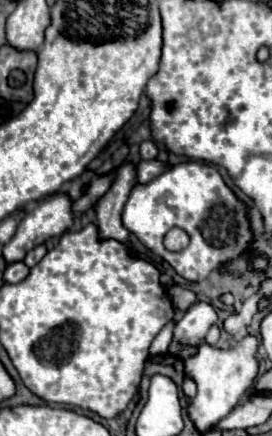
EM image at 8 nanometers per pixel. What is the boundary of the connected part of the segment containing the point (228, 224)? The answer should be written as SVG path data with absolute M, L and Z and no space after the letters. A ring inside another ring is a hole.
M188 161L174 165L150 183L136 183L124 205L122 225L134 233L148 251L168 261L186 281L204 281L212 269L230 257L238 257L250 243L246 207L238 203L236 215L236 203L236 195L226 187L214 167ZM172 227L180 227L190 235L190 245L178 253L166 251L162 243Z

